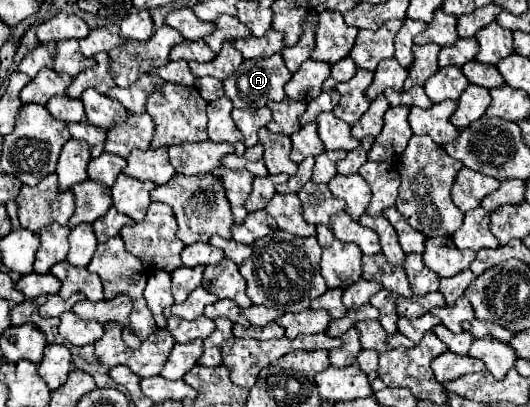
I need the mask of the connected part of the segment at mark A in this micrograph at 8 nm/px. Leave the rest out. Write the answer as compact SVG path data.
M280 53L266 59L246 59L234 75L222 81L224 95L236 109L264 107L266 101L282 101L284 85L292 73Z

